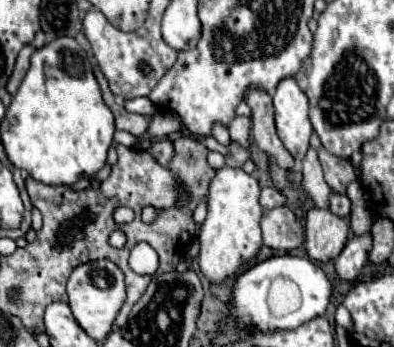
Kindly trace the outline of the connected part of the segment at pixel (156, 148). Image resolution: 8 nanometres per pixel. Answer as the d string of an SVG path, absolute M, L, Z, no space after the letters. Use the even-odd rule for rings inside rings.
M161 139L161 141L153 141L149 147L149 155L163 167L169 165L171 157L173 157L173 145L169 139Z

